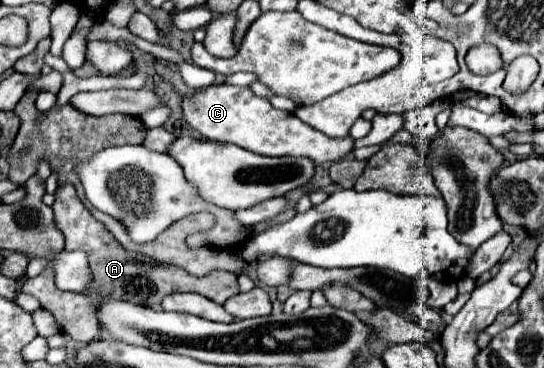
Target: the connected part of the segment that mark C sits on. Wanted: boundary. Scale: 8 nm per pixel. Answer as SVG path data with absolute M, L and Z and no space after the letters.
M208 86L196 90L192 96L182 98L182 114L192 130L200 132L208 140L232 142L244 150L250 150L260 156L300 156L310 158L314 164L336 162L352 152L354 140L350 136L330 138L312 126L304 124L300 118L290 112L276 110L266 98L256 96L250 88L240 86Z

